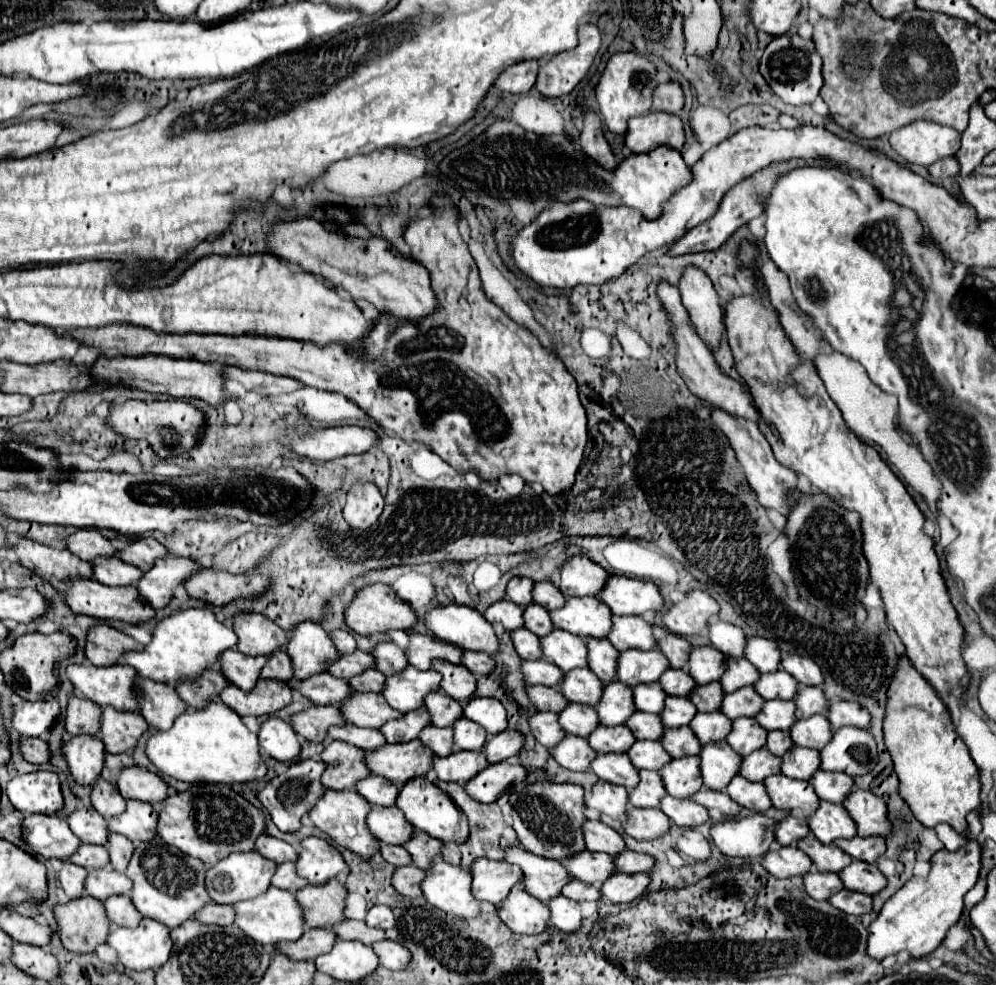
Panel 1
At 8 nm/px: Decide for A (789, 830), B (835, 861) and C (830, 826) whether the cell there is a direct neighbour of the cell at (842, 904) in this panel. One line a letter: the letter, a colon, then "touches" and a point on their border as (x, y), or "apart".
A: apart
B: apart
C: apart

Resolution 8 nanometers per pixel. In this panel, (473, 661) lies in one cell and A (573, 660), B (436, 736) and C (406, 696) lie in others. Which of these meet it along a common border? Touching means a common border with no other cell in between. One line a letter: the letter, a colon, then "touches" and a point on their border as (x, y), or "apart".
A: apart
B: apart
C: apart

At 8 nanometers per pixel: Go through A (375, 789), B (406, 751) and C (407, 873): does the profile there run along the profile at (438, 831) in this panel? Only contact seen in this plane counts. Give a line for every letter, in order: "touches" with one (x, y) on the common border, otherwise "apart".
A: touches (397, 796)
B: touches (412, 778)
C: apart

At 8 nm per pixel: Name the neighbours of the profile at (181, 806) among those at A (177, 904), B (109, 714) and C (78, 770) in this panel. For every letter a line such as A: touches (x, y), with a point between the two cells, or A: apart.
A: touches (183, 851)
B: apart
C: apart

